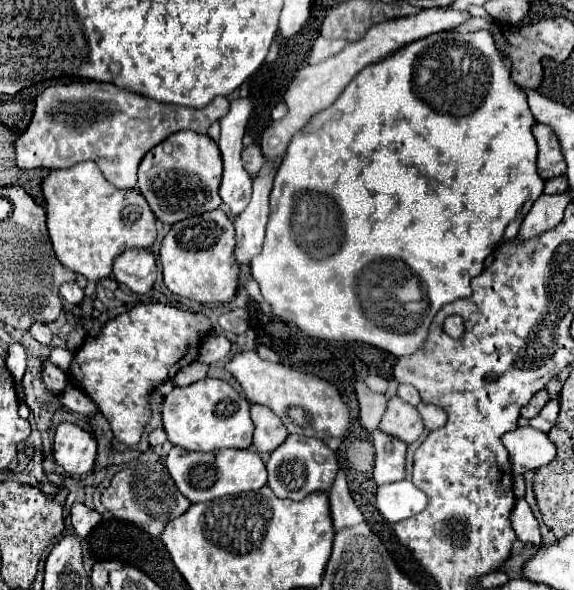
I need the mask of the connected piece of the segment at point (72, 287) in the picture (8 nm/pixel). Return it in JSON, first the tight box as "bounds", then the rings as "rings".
{"bounds":[60,282,84,306],"rings":[[[68,282],[60,288],[60,294],[74,306],[78,306],[82,300],[84,300],[84,290],[76,284],[76,282]]]}

